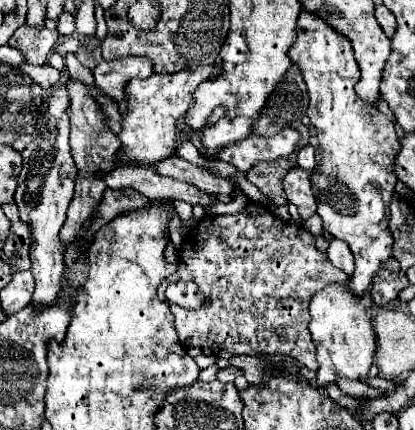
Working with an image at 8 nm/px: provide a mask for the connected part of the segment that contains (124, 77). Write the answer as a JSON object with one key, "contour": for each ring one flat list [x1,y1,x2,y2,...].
{"contour":[[127,56,115,60,103,60,95,70,95,84,101,92,111,96,113,100,127,98,127,84,131,78,147,78,153,74,153,62,141,56]]}

